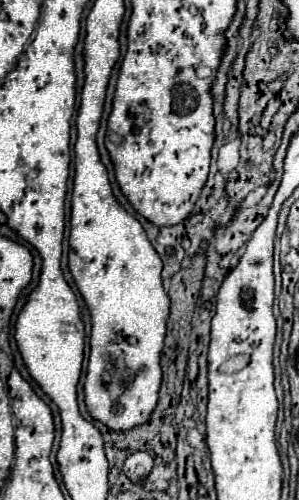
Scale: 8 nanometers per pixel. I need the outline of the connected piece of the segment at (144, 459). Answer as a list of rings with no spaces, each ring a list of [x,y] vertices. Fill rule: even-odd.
[[[134,452],[124,462],[124,474],[132,482],[140,482],[150,474],[152,464],[154,464],[154,460],[152,460],[152,456],[148,452]]]

